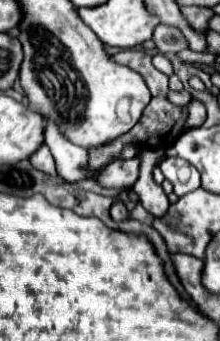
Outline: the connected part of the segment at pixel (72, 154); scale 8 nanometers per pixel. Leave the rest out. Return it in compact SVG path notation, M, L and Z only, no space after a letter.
M52 119L46 121L44 139L48 139L48 147L56 161L56 171L64 181L76 183L78 179L84 179L84 177L96 179L98 173L88 169L88 151L68 141L68 137L60 133L60 127Z

